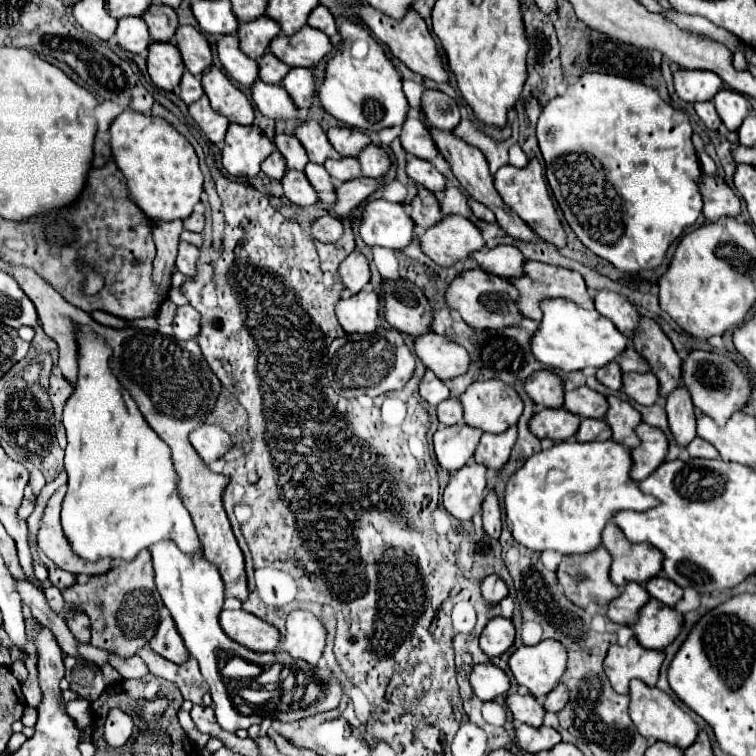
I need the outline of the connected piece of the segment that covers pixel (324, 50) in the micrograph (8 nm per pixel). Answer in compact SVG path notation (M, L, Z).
M303 26L295 36L277 36L269 52L273 52L281 62L293 66L305 66L315 68L329 52L333 50L333 44L325 32L315 30L311 26Z

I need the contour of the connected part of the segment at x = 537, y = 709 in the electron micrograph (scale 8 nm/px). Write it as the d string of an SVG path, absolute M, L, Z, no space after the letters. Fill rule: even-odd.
M531 694L507 696L507 706L513 714L513 720L529 724L529 726L541 726L543 724L545 710L535 696L531 696Z

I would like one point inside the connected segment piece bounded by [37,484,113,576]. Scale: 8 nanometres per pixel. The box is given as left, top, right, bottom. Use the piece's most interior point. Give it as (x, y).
(51, 540)

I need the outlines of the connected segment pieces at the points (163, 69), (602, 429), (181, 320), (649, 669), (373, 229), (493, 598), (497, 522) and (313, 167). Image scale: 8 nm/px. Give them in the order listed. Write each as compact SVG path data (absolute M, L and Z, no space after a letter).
M153 42L149 46L147 70L155 86L171 92L179 86L185 66L181 64L181 52L171 42Z
M583 418L579 432L577 432L577 440L579 442L593 442L593 440L609 440L611 438L611 428L607 426L605 420L591 420L591 418Z
M181 306L173 318L175 338L179 340L195 340L201 332L201 316L193 306Z
M631 636L625 646L613 644L609 648L605 658L605 674L619 694L629 694L629 682L633 678L643 680L647 686L655 686L663 660L663 650L641 648L637 638Z
M379 198L365 204L359 234L369 246L401 250L413 242L415 224L403 204Z
M491 574L491 576L487 576L483 580L481 592L483 592L483 598L487 602L495 604L495 602L499 602L499 600L503 600L507 596L507 584L497 574Z
M491 490L483 502L483 528L491 538L499 538L501 534L501 508L499 498Z
M309 162L309 164L305 166L305 174L307 174L311 186L313 186L317 192L335 192L333 178L329 176L329 172L327 172L323 166Z

